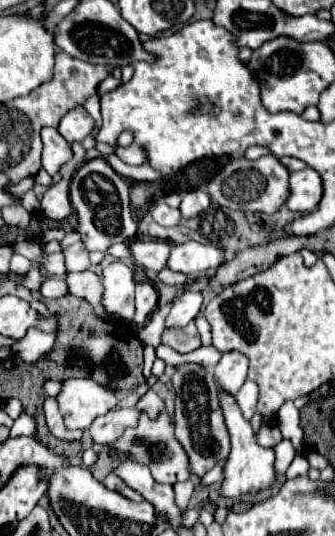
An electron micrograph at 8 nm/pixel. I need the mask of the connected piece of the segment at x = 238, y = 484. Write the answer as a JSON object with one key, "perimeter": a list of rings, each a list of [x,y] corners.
{"perimeter":[[[225,393],[221,397],[221,409],[223,409],[225,423],[227,423],[227,429],[231,435],[231,455],[225,465],[225,477],[223,477],[219,493],[225,497],[241,497],[245,493],[257,493],[257,491],[269,489],[277,477],[275,469],[273,469],[273,463],[275,463],[273,449],[265,449],[265,447],[257,445],[255,433],[253,433],[249,421],[243,419],[243,415],[239,413],[239,407],[231,395]]]}

